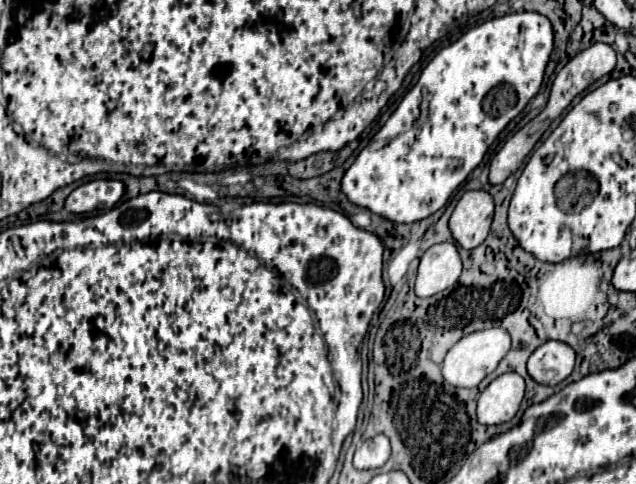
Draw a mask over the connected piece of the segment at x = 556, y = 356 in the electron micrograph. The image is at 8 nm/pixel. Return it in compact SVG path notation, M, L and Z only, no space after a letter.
M546 341L528 359L528 375L540 385L558 385L574 369L576 353L562 341Z

